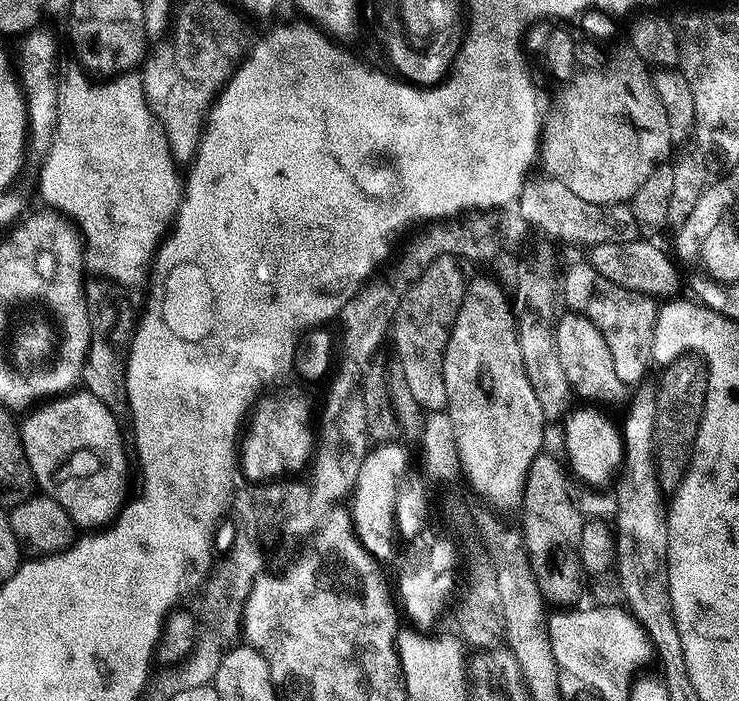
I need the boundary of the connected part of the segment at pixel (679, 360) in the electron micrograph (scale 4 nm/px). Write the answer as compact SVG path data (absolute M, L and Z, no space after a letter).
M684 351L671 359L656 388L656 473L660 478L660 487L668 494L676 491L688 468L708 393L703 383L692 381L692 376L705 375L706 361L703 356L695 351Z

